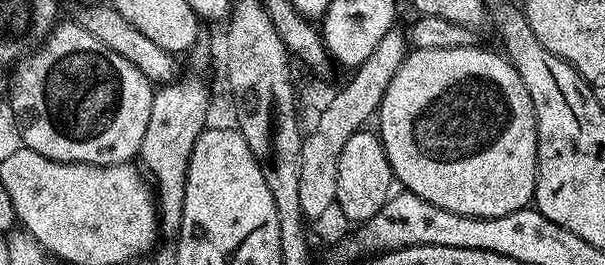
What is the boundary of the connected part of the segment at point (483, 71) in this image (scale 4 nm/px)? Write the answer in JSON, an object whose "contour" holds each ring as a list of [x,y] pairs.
{"contour":[[[460,45],[459,47],[451,47],[450,49],[418,49],[414,48],[409,51],[399,67],[399,71],[396,71],[395,77],[391,79],[390,85],[386,89],[386,93],[382,97],[382,101],[379,106],[379,113],[381,112],[381,131],[379,130],[379,138],[382,143],[385,144],[385,151],[388,155],[389,165],[393,169],[394,178],[398,182],[401,181],[408,192],[414,193],[419,199],[427,200],[429,203],[433,203],[436,207],[445,208],[447,211],[457,212],[459,215],[469,217],[495,217],[501,215],[508,215],[511,211],[519,211],[526,208],[534,200],[537,192],[537,116],[533,110],[533,104],[531,103],[531,95],[527,95],[527,87],[523,87],[523,79],[519,79],[519,71],[515,71],[515,67],[509,62],[509,58],[502,55],[500,52],[492,53],[489,49],[477,49],[473,45]]]}

